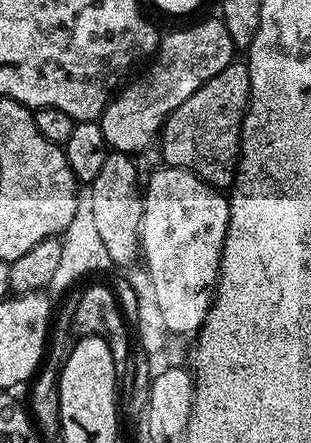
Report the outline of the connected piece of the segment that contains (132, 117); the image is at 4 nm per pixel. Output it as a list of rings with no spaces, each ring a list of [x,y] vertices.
[[[218,16],[206,18],[194,26],[176,30],[165,37],[163,35],[159,39],[151,70],[130,86],[121,87],[119,92],[109,99],[103,114],[98,118],[103,137],[106,138],[109,147],[113,151],[137,154],[136,152],[142,151],[151,141],[153,143],[163,129],[167,116],[177,109],[182,102],[186,102],[186,99],[190,98],[195,90],[200,89],[206,81],[214,78],[214,75],[220,74],[226,66],[232,64],[237,52],[238,49],[233,44],[233,38],[230,37],[229,31]]]

